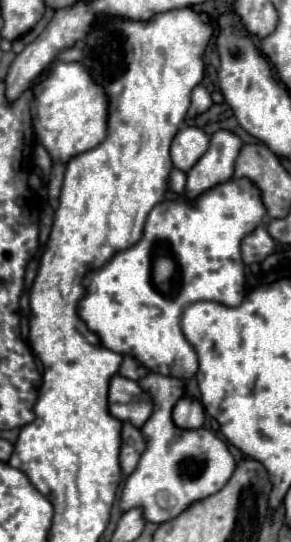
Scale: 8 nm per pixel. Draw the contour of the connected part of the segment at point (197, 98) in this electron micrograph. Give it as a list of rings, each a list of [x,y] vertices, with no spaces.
[[[197,86],[197,88],[193,90],[193,94],[191,94],[191,106],[189,106],[187,116],[189,116],[189,118],[195,118],[195,116],[207,112],[207,110],[211,108],[211,104],[213,104],[213,102],[211,102],[211,96],[209,96],[207,88],[205,88],[205,86]]]

